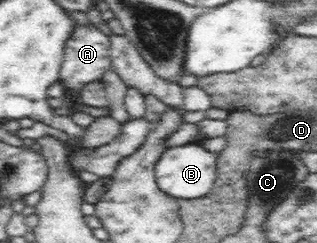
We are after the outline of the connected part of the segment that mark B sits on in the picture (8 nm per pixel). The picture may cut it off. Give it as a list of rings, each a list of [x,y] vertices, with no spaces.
[[[200,143],[169,147],[155,166],[155,177],[160,189],[177,199],[194,200],[202,198],[214,189],[218,179],[218,161],[221,153],[207,151]]]

